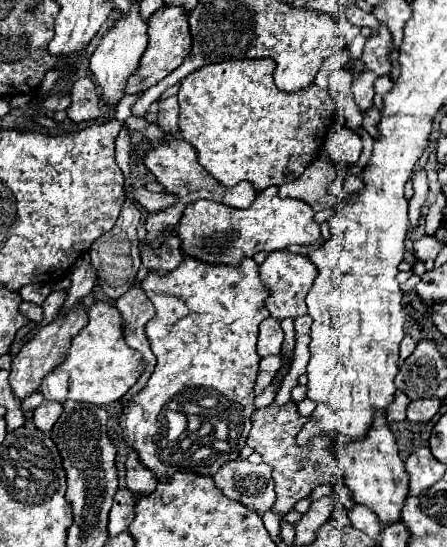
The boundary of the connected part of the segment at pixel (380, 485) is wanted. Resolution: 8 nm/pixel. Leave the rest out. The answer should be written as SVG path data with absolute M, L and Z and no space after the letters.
M383 415L375 417L375 423L369 435L363 441L339 443L335 449L335 457L345 471L345 483L351 489L351 499L357 505L369 507L381 527L389 527L391 523L401 521L401 509L409 495L409 475L399 457L399 449L395 437Z

